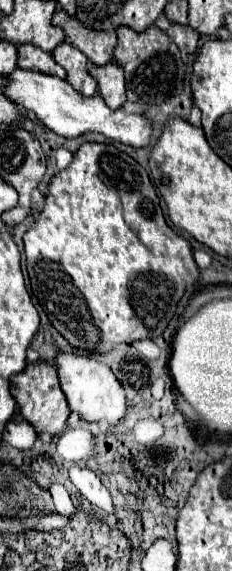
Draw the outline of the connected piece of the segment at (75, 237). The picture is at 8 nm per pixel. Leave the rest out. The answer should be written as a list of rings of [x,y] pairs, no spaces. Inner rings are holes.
[[[82,144],[78,148],[78,152],[74,154],[72,164],[66,170],[60,170],[52,182],[50,182],[50,190],[46,194],[46,202],[44,202],[44,210],[40,212],[40,220],[24,234],[24,248],[26,248],[26,270],[30,276],[30,288],[38,300],[38,304],[44,308],[44,312],[48,314],[50,324],[78,350],[86,352],[86,354],[102,354],[102,352],[110,352],[114,350],[114,346],[126,342],[132,344],[136,340],[144,340],[144,338],[158,338],[162,336],[162,332],[166,330],[168,322],[172,320],[172,316],[176,314],[176,306],[180,302],[180,298],[186,292],[186,286],[194,284],[200,278],[200,270],[194,262],[192,256],[192,246],[188,244],[186,238],[182,238],[180,234],[176,234],[162,212],[160,206],[160,198],[148,178],[148,172],[134,160],[130,158],[126,152],[116,150],[114,146],[108,144]]]

